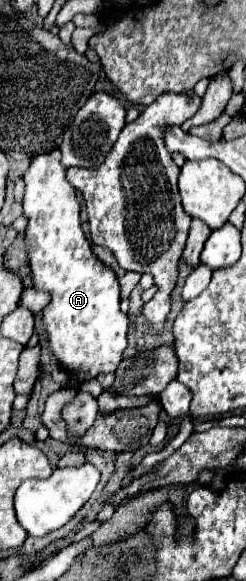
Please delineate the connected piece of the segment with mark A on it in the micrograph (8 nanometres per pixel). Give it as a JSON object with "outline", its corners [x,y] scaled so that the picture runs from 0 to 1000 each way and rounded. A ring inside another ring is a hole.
{"outline":[[[244,260],[138,270],[98,301],[98,315],[98,373],[114,373],[98,422],[122,449],[130,497],[203,504],[203,522],[171,532],[195,601],[309,659],[455,642],[520,597],[528,549],[488,535],[488,491],[463,466],[366,432],[325,384],[309,325],[268,312]]]}

